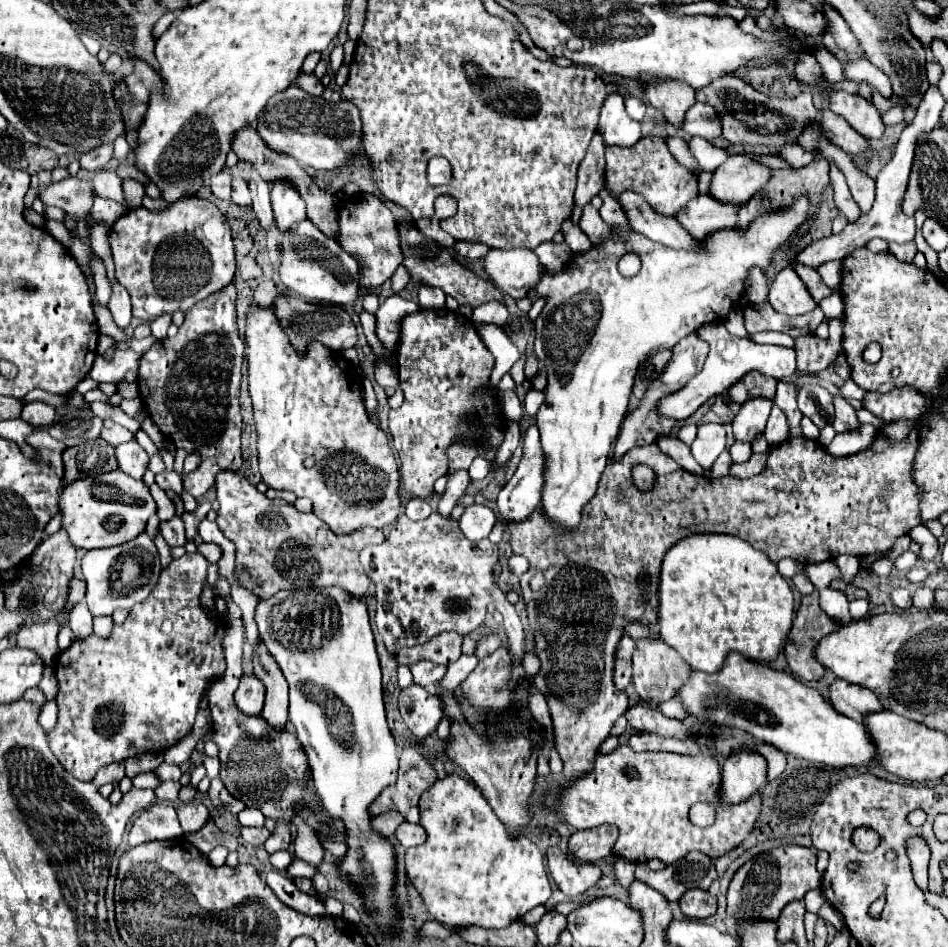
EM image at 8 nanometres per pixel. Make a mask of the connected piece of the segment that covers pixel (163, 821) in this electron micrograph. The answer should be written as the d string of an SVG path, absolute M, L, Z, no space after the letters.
M157 802L137 814L129 832L129 848L153 840L175 840L181 836L183 830L177 820L175 808L167 802Z

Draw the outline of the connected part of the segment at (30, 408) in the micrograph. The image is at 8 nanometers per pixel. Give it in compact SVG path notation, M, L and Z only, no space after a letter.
M29 402L23 406L23 416L27 424L39 428L39 426L49 426L55 422L55 408L45 404L45 402Z

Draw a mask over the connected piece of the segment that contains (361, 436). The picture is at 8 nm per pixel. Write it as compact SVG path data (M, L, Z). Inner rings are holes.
M253 306L247 312L247 330L245 330L245 342L247 342L247 360L249 360L249 394L253 398L253 410L255 410L255 426L257 426L257 452L259 452L259 472L262 481L273 488L273 490L289 490L295 492L297 496L305 496L313 502L313 512L319 520L323 520L335 534L349 534L355 532L359 528L371 526L371 528L385 528L387 524L395 522L399 516L399 508L401 508L401 498L399 498L399 466L395 460L395 454L389 448L389 440L387 434L369 420L365 408L363 408L363 400L361 400L361 380L357 378L357 368L345 360L339 352L333 352L331 348L315 342L315 344L307 344L305 352L297 352L291 342L287 340L287 334L283 332L279 318L275 316L273 306ZM307 456L315 456L317 464L309 470L303 466L303 460Z

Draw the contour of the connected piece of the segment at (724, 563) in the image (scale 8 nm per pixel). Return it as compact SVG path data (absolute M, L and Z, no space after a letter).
M701 532L679 540L679 544L673 544L663 556L659 582L659 634L695 670L717 672L723 666L725 656L733 650L751 660L771 664L793 626L793 614L793 592L777 572L775 562L745 540L731 534Z

